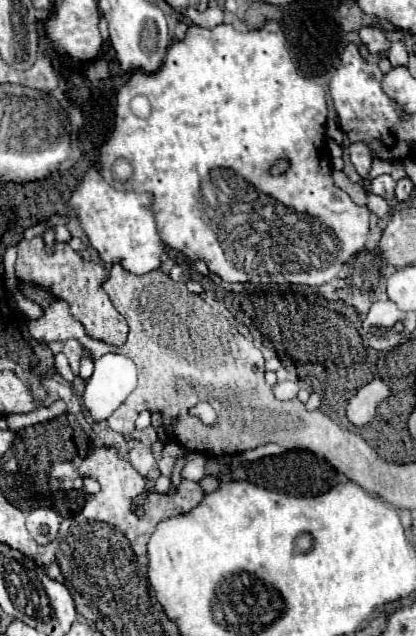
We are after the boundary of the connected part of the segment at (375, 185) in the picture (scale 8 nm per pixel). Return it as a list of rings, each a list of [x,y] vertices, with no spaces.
[[[380,175],[380,177],[376,177],[376,179],[370,183],[370,187],[368,187],[368,191],[376,193],[376,195],[382,195],[384,199],[394,197],[394,189],[396,189],[396,181],[394,181],[390,175]]]

